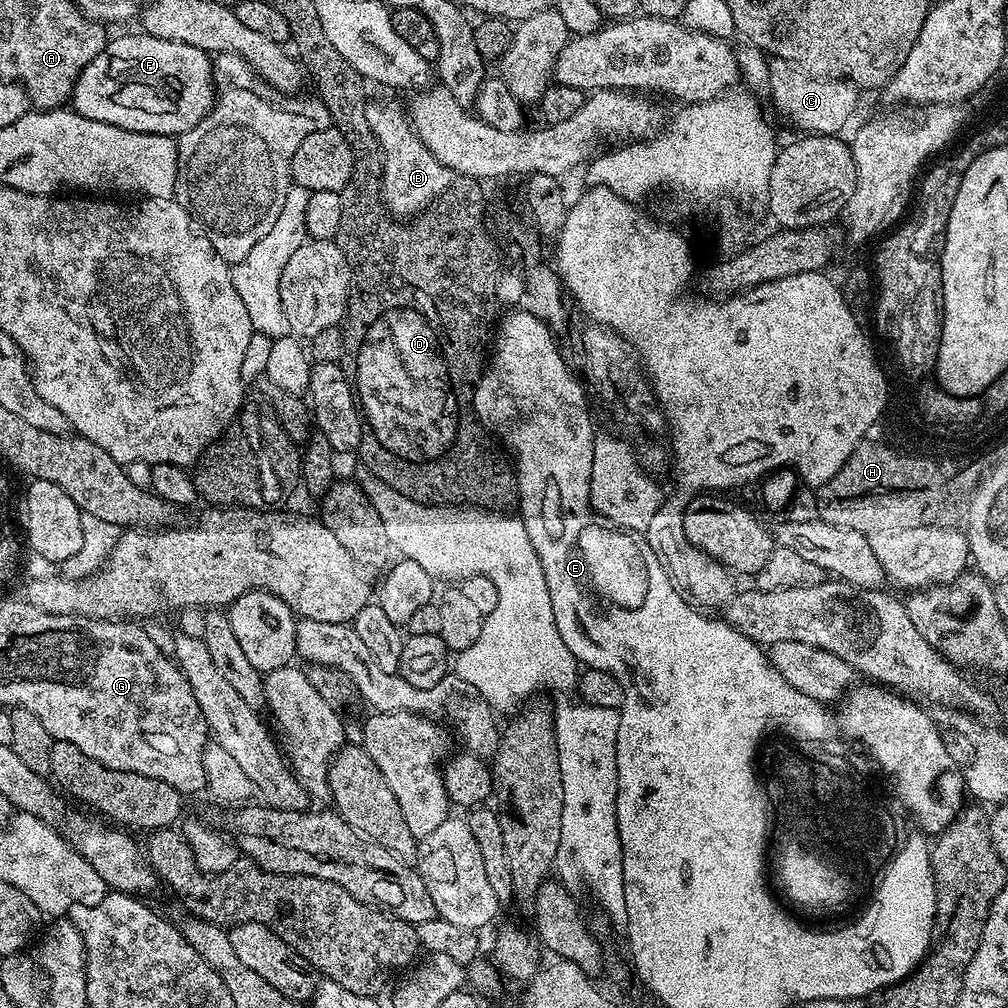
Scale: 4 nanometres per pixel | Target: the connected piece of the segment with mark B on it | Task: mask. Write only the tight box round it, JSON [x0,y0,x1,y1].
[366,99,454,218]

